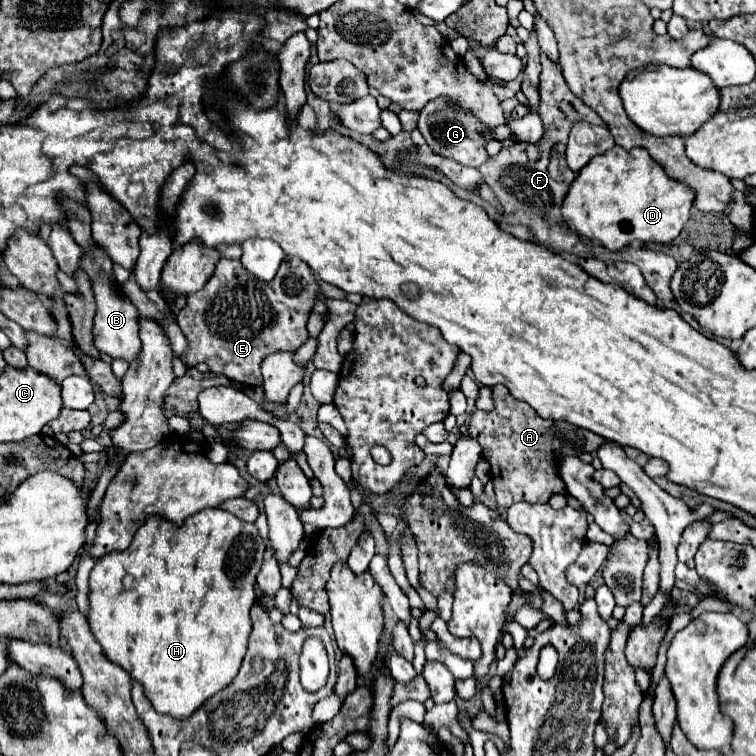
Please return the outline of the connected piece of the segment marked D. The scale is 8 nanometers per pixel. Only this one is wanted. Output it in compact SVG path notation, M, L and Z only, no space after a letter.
M614 145L610 151L590 159L584 165L584 169L578 173L562 205L562 215L566 223L582 237L600 241L610 251L618 251L630 243L670 243L674 241L680 235L684 223L690 219L692 203L694 203L694 189L686 183L680 183L668 177L662 165L658 165L646 153L646 149L636 147L632 151L626 151Z

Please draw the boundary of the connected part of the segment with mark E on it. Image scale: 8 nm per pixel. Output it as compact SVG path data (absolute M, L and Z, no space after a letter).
M284 257L270 283L246 273L236 259L220 259L214 275L200 291L188 295L188 303L178 315L178 325L188 341L182 363L186 367L206 363L212 373L224 375L234 383L260 387L260 363L264 357L278 351L294 351L308 339L306 321L318 293L320 287L312 269L298 257Z

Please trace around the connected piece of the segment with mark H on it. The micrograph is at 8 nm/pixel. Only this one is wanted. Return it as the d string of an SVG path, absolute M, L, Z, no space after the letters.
M204 509L200 513L196 513L194 517L188 517L184 521L182 527L174 527L168 521L160 519L160 517L148 517L146 523L136 531L134 541L130 543L130 547L126 551L120 553L108 553L106 557L98 559L94 569L90 571L90 593L88 593L88 603L90 609L86 613L86 621L90 625L90 631L94 635L94 639L100 643L102 653L118 667L122 667L126 673L130 673L130 677L134 681L138 681L144 687L144 695L146 699L152 703L152 707L158 713L164 715L172 715L174 719L188 719L194 711L198 711L204 701L208 701L214 693L222 691L224 687L228 687L234 677L238 675L238 669L242 665L242 659L246 655L246 645L248 645L248 635L252 631L252 623L250 623L250 607L256 601L256 593L254 593L254 583L256 583L256 575L258 569L262 567L262 557L264 557L264 541L258 535L254 523L244 523L238 517L234 517L228 511L222 509Z

